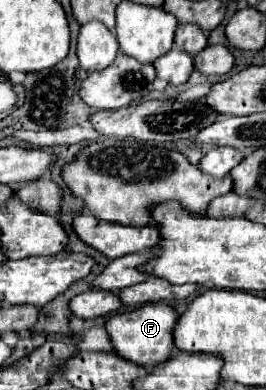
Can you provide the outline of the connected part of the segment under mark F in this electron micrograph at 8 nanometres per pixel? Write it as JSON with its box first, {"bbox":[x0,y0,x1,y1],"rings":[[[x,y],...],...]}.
{"bbox":[105,303,177,369],"rings":[[[153,303],[153,305],[141,305],[137,309],[127,309],[121,313],[115,313],[107,319],[105,323],[105,331],[111,339],[113,345],[113,353],[117,353],[119,357],[141,365],[145,369],[153,369],[157,365],[161,365],[163,361],[169,359],[171,351],[175,349],[173,345],[173,327],[177,321],[177,313],[161,303]]]}

